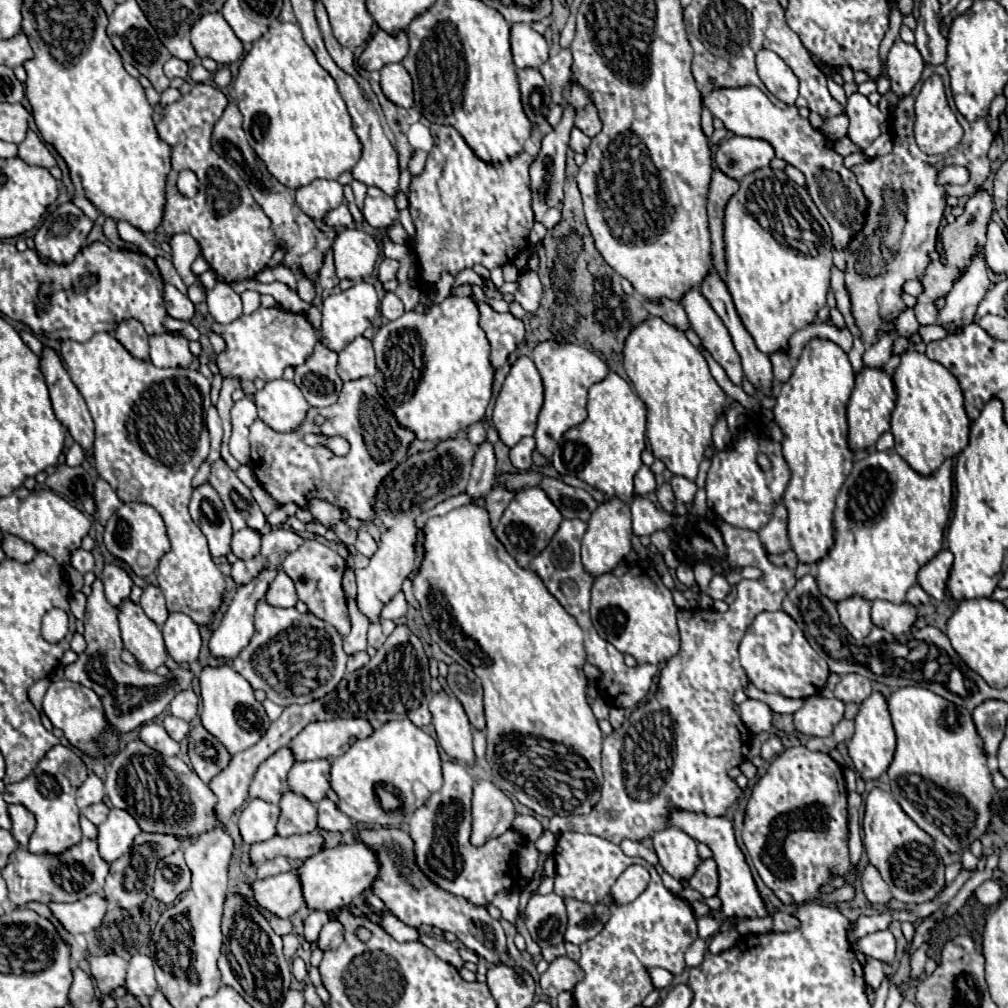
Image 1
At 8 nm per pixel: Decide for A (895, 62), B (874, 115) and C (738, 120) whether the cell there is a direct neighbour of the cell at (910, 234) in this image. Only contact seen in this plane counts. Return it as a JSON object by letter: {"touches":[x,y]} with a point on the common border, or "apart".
{"A":{"touches":[915,85]},"B":{"touches":[888,121]},"C":{"touches":[864,208]}}

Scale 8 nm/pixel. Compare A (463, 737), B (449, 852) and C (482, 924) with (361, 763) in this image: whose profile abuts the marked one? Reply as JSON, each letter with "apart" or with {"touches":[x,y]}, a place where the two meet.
{"A":{"touches":[436,741]},"B":{"touches":[434,792]},"C":{"touches":[386,826]}}

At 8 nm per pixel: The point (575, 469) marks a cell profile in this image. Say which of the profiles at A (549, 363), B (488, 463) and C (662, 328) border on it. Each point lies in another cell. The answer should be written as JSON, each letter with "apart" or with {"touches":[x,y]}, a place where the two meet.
{"A":{"touches":[584,420]},"B":"apart","C":{"touches":[645,406]}}

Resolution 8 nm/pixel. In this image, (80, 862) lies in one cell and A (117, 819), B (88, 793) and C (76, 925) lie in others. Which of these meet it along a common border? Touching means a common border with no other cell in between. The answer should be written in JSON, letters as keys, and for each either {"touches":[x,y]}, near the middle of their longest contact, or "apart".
{"A":{"touches":[100,854]},"B":"apart","C":{"touches":[76,900]}}

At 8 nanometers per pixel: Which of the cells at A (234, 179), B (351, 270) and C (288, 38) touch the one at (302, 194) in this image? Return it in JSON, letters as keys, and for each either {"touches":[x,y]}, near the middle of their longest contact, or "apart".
{"A":"apart","B":"apart","C":{"touches":[314,180]}}

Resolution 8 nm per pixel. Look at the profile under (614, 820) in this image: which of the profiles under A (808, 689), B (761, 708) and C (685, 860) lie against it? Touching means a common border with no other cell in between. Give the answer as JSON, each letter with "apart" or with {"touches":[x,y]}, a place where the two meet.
{"A":{"touches":[743,637]},"B":{"touches":[742,721]},"C":{"touches":[658,830]}}

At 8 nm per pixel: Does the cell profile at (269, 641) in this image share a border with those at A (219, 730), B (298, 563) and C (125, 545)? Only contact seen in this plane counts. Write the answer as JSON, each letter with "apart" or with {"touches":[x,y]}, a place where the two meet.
{"A":{"touches":[243,677]},"B":{"touches":[327,622]},"C":"apart"}

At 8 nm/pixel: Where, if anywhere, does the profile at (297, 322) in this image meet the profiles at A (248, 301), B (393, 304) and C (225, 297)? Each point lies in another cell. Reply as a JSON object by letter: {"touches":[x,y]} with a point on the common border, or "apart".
{"A":{"touches":[250,312]},"B":"apart","C":{"touches":[228,322]}}

